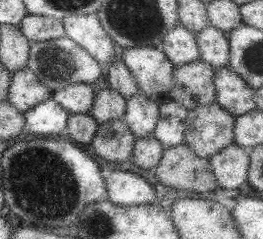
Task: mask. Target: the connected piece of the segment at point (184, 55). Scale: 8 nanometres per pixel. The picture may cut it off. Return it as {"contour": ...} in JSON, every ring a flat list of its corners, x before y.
{"contour":[[180,25,165,32,160,50,175,67,185,65,200,57,194,34]]}

